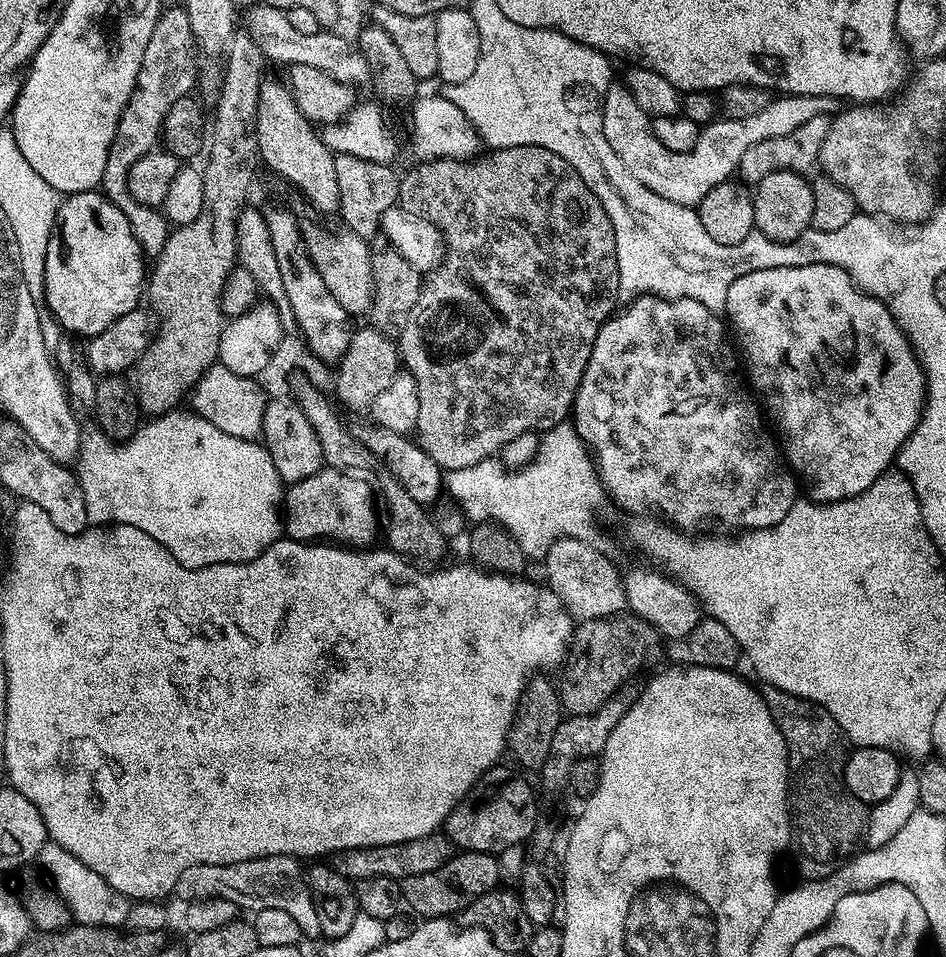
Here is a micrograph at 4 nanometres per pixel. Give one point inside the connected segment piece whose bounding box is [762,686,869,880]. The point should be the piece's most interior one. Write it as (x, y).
(826, 821)

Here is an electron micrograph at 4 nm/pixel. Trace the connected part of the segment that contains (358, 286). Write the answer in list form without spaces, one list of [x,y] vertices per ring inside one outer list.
[[[305,223],[302,228],[304,245],[308,248],[310,258],[322,274],[322,282],[326,282],[326,288],[342,306],[342,310],[348,312],[349,317],[364,316],[374,308],[374,281],[372,278],[373,249],[368,249],[369,241],[363,236],[347,230],[340,232],[327,232],[316,224]]]

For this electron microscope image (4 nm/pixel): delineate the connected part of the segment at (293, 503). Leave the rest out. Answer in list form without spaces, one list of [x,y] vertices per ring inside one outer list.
[[[325,466],[318,474],[310,474],[310,478],[300,480],[285,491],[282,501],[282,528],[293,540],[339,542],[356,550],[367,549],[376,532],[378,536],[378,508],[374,503],[374,489],[367,480],[355,474]]]

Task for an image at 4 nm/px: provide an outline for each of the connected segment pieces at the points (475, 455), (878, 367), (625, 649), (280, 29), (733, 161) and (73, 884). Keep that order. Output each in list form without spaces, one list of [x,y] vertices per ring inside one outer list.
[[[533,144],[514,146],[513,148],[497,148],[489,151],[488,154],[489,156],[480,154],[470,160],[425,160],[417,163],[415,165],[417,168],[414,169],[413,172],[403,173],[400,182],[399,207],[429,220],[430,223],[444,235],[444,243],[447,245],[444,259],[441,260],[437,268],[432,269],[431,272],[423,277],[418,298],[414,302],[412,309],[403,317],[402,323],[404,323],[404,325],[400,328],[400,336],[398,335],[398,347],[403,367],[413,376],[418,386],[420,407],[418,409],[417,424],[414,429],[414,439],[416,443],[419,444],[421,450],[426,454],[430,454],[430,458],[434,458],[434,462],[438,462],[438,466],[445,473],[462,470],[466,466],[474,466],[483,460],[491,460],[514,438],[518,438],[527,432],[543,434],[547,432],[548,429],[553,428],[555,424],[565,423],[565,421],[569,419],[572,411],[572,401],[576,398],[576,388],[580,385],[580,379],[586,370],[586,362],[590,362],[590,350],[598,338],[598,330],[603,326],[605,320],[613,315],[614,309],[617,307],[616,300],[618,301],[618,297],[620,296],[620,279],[618,278],[618,262],[616,261],[614,226],[610,226],[610,218],[606,214],[606,210],[602,210],[598,198],[592,194],[590,186],[586,186],[586,182],[582,182],[582,178],[578,173],[569,167],[565,160],[558,158],[558,154],[554,154],[542,146],[534,146]]]
[[[783,264],[781,268],[770,268],[767,266],[756,266],[753,267],[751,272],[742,274],[735,282],[730,286],[730,290],[726,294],[726,306],[724,307],[723,315],[726,317],[727,323],[730,325],[731,335],[734,337],[735,343],[738,345],[740,343],[740,348],[744,351],[744,360],[748,363],[748,376],[747,379],[750,381],[752,379],[751,387],[764,395],[763,407],[769,408],[772,411],[772,416],[776,419],[776,424],[780,427],[780,432],[784,435],[784,444],[782,440],[782,448],[786,453],[787,463],[790,465],[791,471],[795,473],[801,481],[804,480],[808,483],[807,495],[811,497],[813,501],[817,504],[833,504],[839,500],[845,500],[846,498],[854,498],[858,494],[862,494],[866,489],[878,479],[884,472],[889,471],[893,467],[896,455],[900,453],[901,446],[906,442],[906,438],[910,438],[910,434],[918,426],[920,421],[920,416],[924,413],[924,397],[926,395],[926,377],[924,374],[923,367],[921,365],[920,359],[916,356],[915,350],[912,348],[912,344],[908,341],[907,336],[905,336],[904,331],[896,325],[896,320],[892,316],[892,311],[890,311],[887,306],[880,301],[877,296],[872,296],[870,293],[865,292],[857,288],[856,284],[852,280],[852,275],[846,270],[842,270],[837,264]]]
[[[619,614],[604,619],[585,620],[574,628],[572,643],[563,665],[564,677],[558,681],[563,711],[568,716],[594,714],[648,660],[652,648],[662,643],[656,627],[635,614]]]
[[[260,2],[249,14],[246,28],[269,61],[277,60],[283,66],[294,63],[315,66],[330,78],[353,86],[360,86],[364,79],[369,79],[368,59],[355,43],[336,36],[332,30],[322,30],[318,34],[302,34],[295,26],[290,26],[290,18],[283,8],[271,8],[268,3]]]
[[[613,83],[604,93],[600,113],[602,114],[602,130],[606,134],[606,142],[610,142],[614,154],[618,154],[618,158],[624,163],[626,170],[630,170],[630,174],[634,174],[634,178],[638,178],[638,182],[642,182],[642,186],[654,190],[654,194],[662,194],[662,198],[670,198],[670,202],[696,206],[699,205],[702,198],[706,198],[706,194],[710,194],[710,190],[714,190],[714,186],[731,180],[737,175],[742,162],[742,154],[746,154],[746,150],[750,150],[750,146],[754,146],[754,142],[762,142],[766,138],[788,136],[790,130],[796,130],[810,118],[835,113],[838,108],[836,104],[838,104],[838,100],[835,96],[789,96],[784,94],[779,98],[769,99],[766,110],[758,110],[758,114],[750,114],[750,118],[738,118],[737,120],[716,118],[711,123],[703,125],[697,142],[686,153],[674,153],[658,140],[652,131],[652,120],[644,113],[642,106],[638,106],[638,102],[634,102],[631,92],[624,87],[623,83]]]
[[[51,842],[42,846],[38,857],[38,864],[44,867],[43,875],[47,877],[56,893],[66,902],[66,906],[72,911],[75,923],[90,924],[96,927],[119,929],[127,922],[127,914],[130,907],[128,897],[123,896],[102,874],[94,874],[90,866],[84,862],[78,862],[74,854]]]

